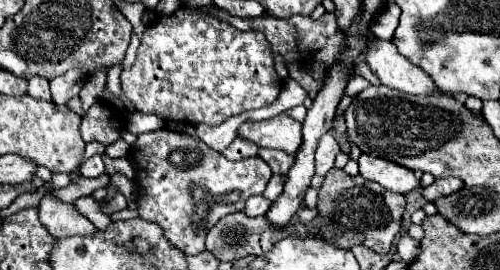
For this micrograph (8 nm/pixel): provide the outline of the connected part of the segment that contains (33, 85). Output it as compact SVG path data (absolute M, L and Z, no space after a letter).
M34 77L28 81L28 93L36 99L50 99L50 87L48 87L48 79L42 77Z

